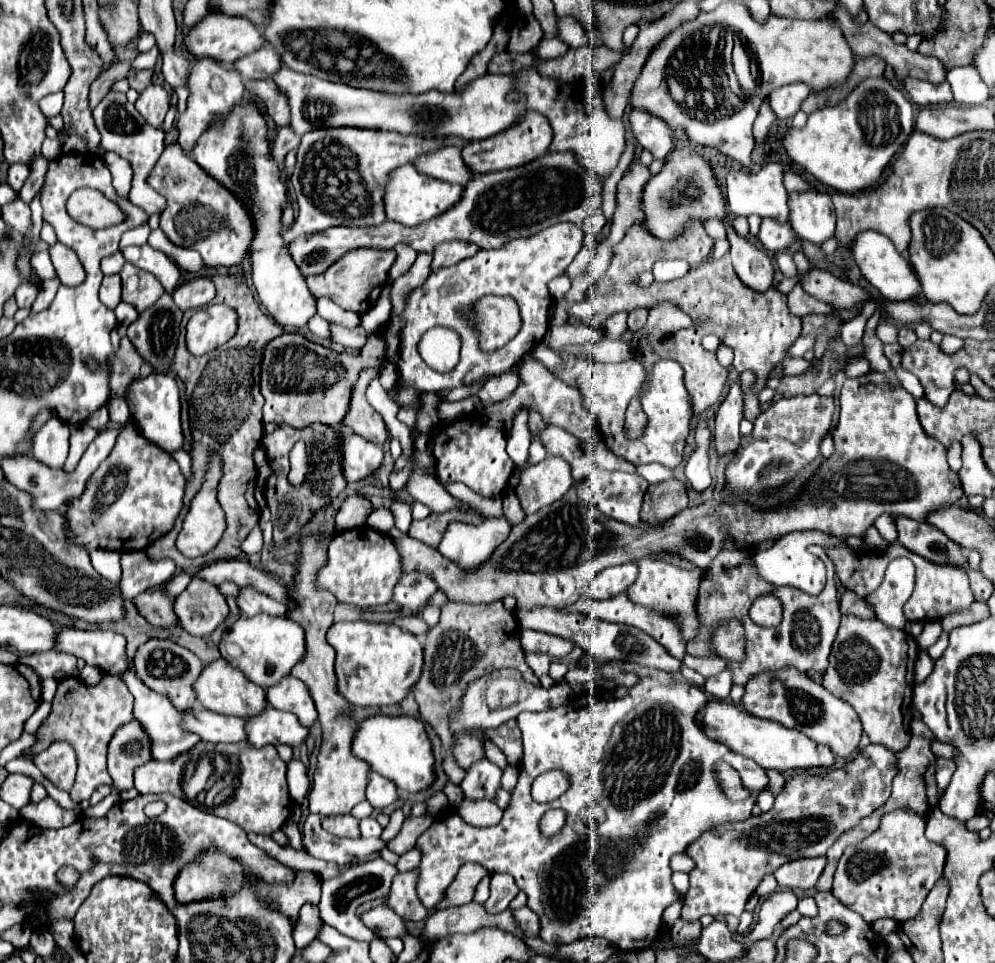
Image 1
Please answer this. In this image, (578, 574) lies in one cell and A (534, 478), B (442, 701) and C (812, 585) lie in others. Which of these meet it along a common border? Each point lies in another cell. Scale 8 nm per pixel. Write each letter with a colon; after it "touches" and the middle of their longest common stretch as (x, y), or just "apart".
A: touches (553, 501)
B: touches (475, 603)
C: touches (796, 531)

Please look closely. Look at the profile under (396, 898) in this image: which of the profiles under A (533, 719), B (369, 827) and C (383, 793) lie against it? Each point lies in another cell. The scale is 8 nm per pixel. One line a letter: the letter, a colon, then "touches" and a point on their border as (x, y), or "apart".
A: touches (416, 893)
B: apart
C: apart

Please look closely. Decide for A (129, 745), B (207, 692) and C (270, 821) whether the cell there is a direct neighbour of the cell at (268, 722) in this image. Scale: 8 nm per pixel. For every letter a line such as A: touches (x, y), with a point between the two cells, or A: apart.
A: apart
B: touches (257, 713)
C: touches (259, 747)

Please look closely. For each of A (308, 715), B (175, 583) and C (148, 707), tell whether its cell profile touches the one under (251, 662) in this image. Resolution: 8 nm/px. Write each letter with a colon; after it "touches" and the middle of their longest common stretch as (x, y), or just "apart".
A: touches (278, 682)
B: apart
C: apart

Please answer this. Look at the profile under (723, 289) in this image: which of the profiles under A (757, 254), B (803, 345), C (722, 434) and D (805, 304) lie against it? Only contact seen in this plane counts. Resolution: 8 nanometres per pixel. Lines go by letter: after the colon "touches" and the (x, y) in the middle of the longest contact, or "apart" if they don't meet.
A: touches (741, 279)
B: touches (792, 344)
C: touches (742, 406)
D: touches (789, 309)

